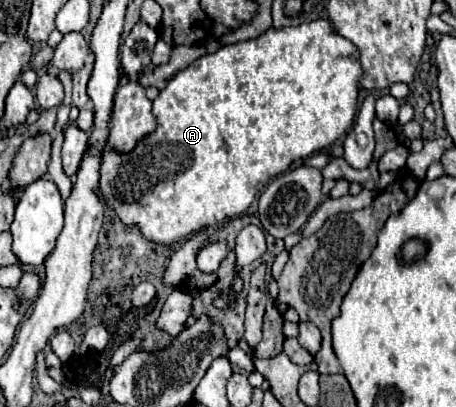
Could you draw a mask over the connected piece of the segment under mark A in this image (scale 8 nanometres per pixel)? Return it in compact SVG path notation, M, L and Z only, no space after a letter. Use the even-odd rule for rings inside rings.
M316 19L316 21L310 21L310 23L300 23L296 27L280 27L280 29L270 27L268 31L264 31L256 39L240 41L240 43L234 43L234 45L224 45L216 53L204 55L204 57L196 59L194 63L190 63L186 69L182 69L166 85L166 89L160 91L160 95L154 101L154 109L152 109L158 127L156 127L154 133L144 137L132 153L120 155L120 153L106 147L106 153L104 153L104 159L102 159L102 165L100 165L100 195L104 197L108 207L116 211L116 215L120 217L122 223L140 227L140 231L144 233L146 239L150 239L154 243L164 243L164 245L176 243L176 241L188 237L190 233L218 225L226 219L234 219L250 207L250 203L256 197L256 189L258 189L258 195L260 195L262 189L268 185L268 181L272 177L276 177L278 173L284 173L294 161L306 159L316 151L332 147L332 143L348 131L348 127L354 121L354 115L356 115L358 91L360 91L360 79L362 77L364 77L364 69L360 65L358 47L352 45L348 39L344 39L332 27L330 19Z

